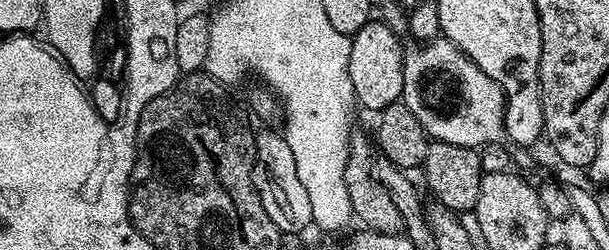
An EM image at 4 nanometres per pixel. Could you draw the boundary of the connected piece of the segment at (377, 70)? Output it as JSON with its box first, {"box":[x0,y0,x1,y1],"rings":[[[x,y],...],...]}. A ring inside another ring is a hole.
{"box":[350,21,404,113],"rings":[[[370,21],[362,25],[356,34],[351,36],[352,48],[350,49],[350,81],[354,85],[356,102],[362,108],[369,107],[373,113],[384,110],[386,105],[397,102],[404,94],[404,47],[395,30],[387,22]]]}

